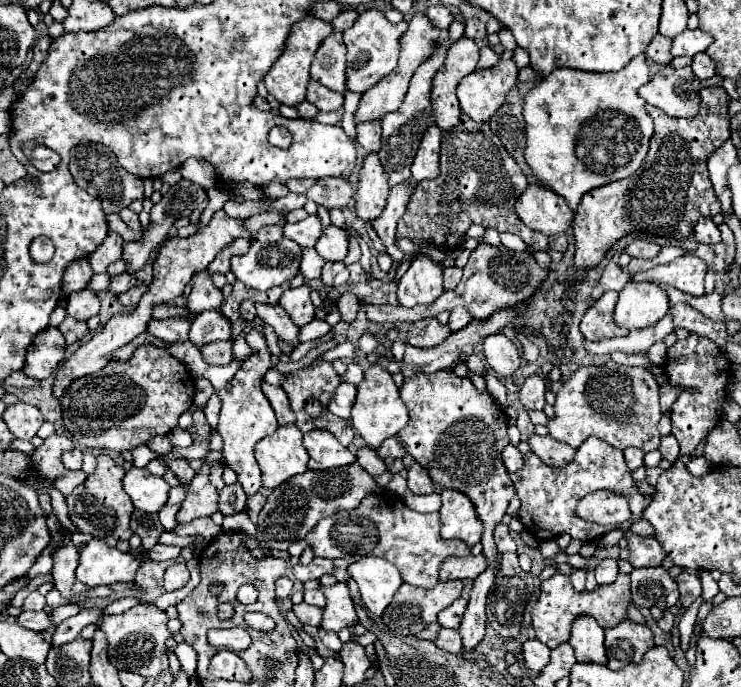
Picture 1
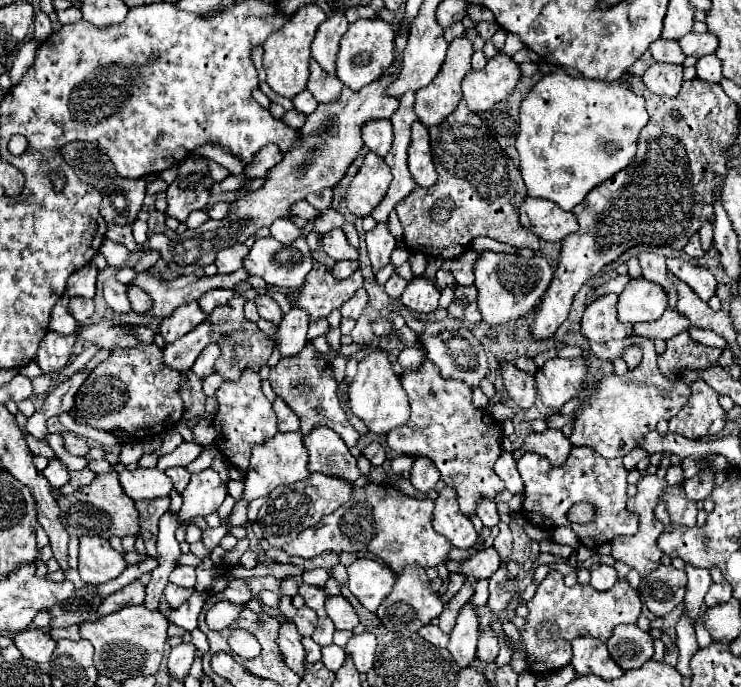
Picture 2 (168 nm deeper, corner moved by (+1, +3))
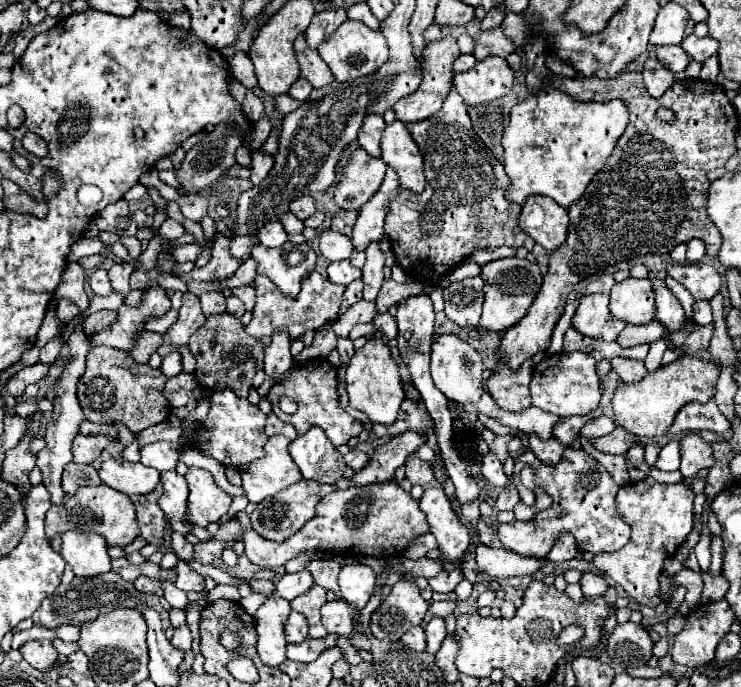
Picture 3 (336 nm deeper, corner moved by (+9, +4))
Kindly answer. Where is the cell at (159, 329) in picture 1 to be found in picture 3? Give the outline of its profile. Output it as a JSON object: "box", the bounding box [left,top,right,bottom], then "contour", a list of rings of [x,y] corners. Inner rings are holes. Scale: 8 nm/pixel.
{"box":[165,293,205,345],"contour":[[[193,293],[183,295],[183,305],[179,309],[177,323],[165,333],[173,345],[185,345],[189,337],[205,323],[205,315],[199,305],[199,297]]]}

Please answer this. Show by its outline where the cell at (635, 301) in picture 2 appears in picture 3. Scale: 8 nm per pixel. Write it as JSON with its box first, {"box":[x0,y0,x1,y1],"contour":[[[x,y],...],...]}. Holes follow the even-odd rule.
{"box":[609,279,655,325],"contour":[[[625,279],[611,287],[609,311],[615,319],[643,325],[655,317],[655,295],[649,279]]]}

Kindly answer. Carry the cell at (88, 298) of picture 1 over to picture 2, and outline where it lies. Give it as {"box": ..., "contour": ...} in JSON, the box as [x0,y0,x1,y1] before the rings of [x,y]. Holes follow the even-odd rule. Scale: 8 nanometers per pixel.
{"box":[69,298,95,322],"contour":[[[73,298],[73,300],[69,302],[69,312],[73,314],[73,318],[75,318],[77,322],[83,322],[83,320],[91,318],[91,316],[93,316],[93,310],[95,310],[93,300],[85,300],[85,298]]]}

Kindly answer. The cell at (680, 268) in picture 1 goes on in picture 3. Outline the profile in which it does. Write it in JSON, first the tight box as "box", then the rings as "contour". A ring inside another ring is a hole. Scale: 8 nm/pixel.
{"box":[665,263,721,301],"contour":[[[687,263],[687,265],[669,265],[665,269],[669,277],[679,281],[697,301],[709,301],[721,289],[721,277],[715,267],[705,263]]]}

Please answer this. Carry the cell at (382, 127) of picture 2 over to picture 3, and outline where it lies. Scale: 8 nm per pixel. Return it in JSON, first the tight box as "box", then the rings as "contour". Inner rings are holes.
{"box":[359,113,385,157],"contour":[[[369,113],[363,121],[361,133],[359,133],[359,145],[371,155],[371,157],[379,157],[381,155],[381,135],[383,135],[385,123],[381,115]]]}

